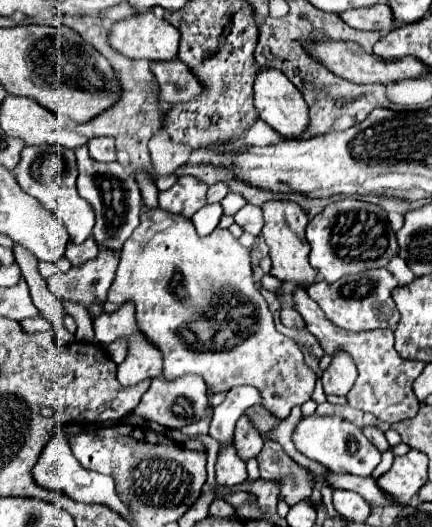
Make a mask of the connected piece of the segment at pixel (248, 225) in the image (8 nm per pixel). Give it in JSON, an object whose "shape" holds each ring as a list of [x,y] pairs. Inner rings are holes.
{"shape":[[[244,205],[236,215],[234,221],[248,233],[252,235],[260,235],[262,227],[264,227],[264,219],[262,219],[262,207],[256,205]]]}

